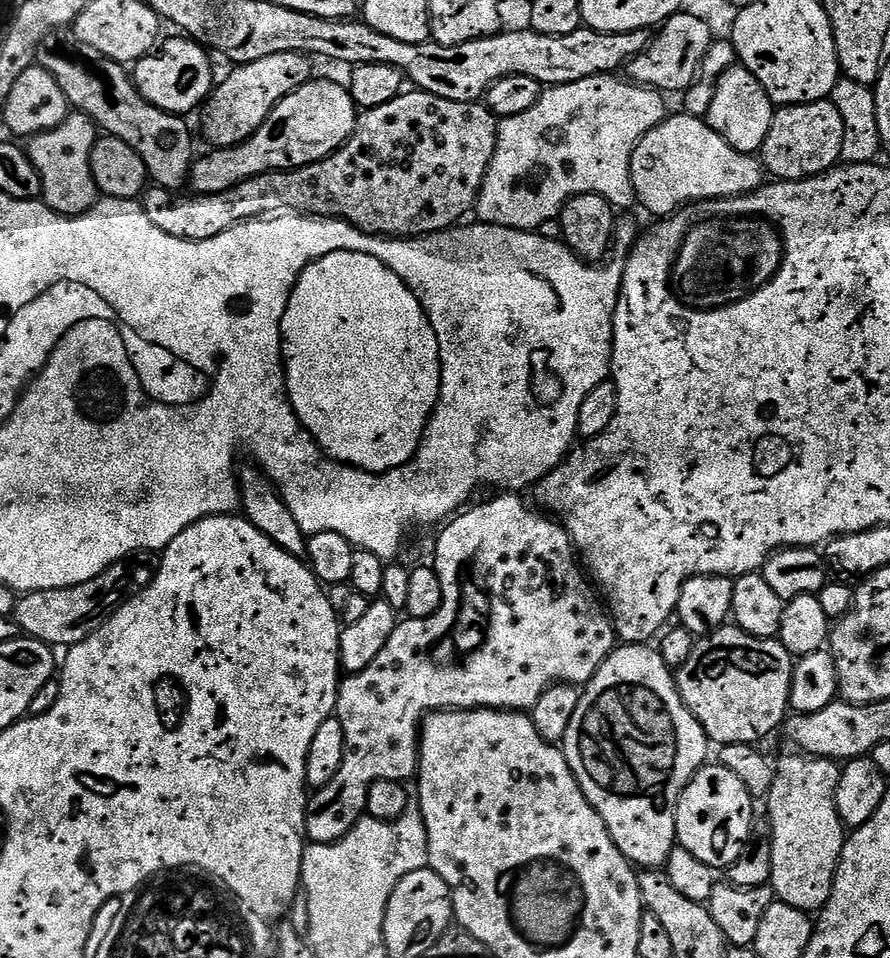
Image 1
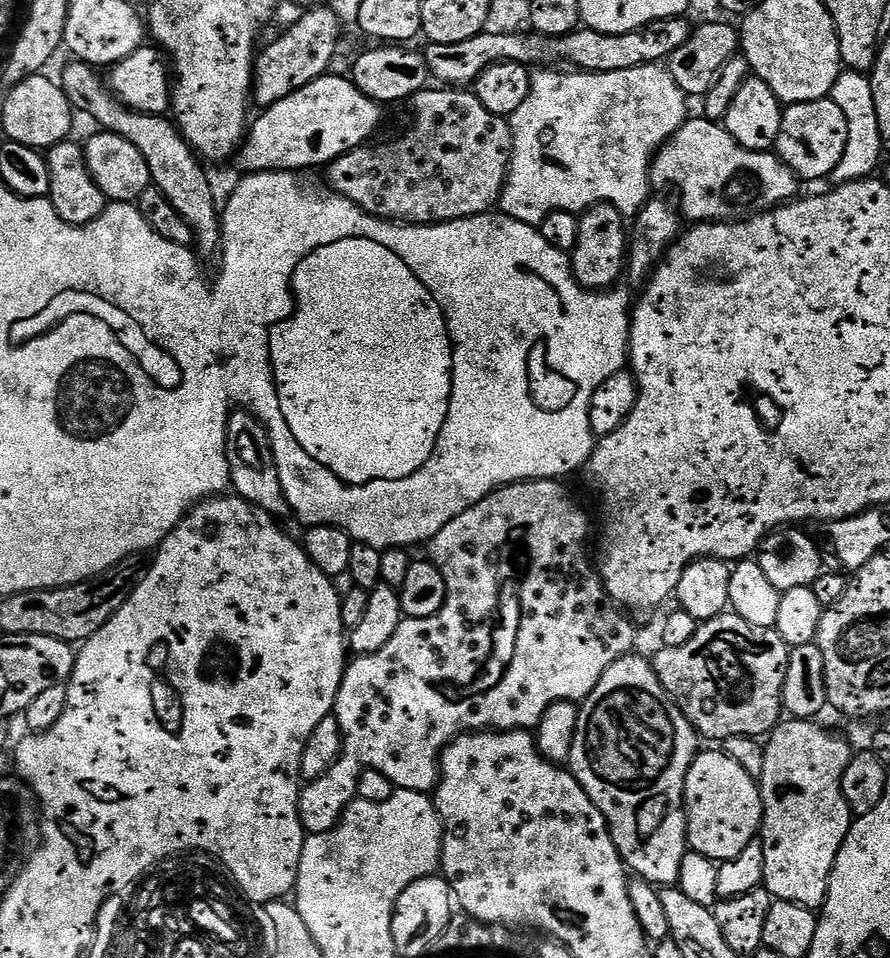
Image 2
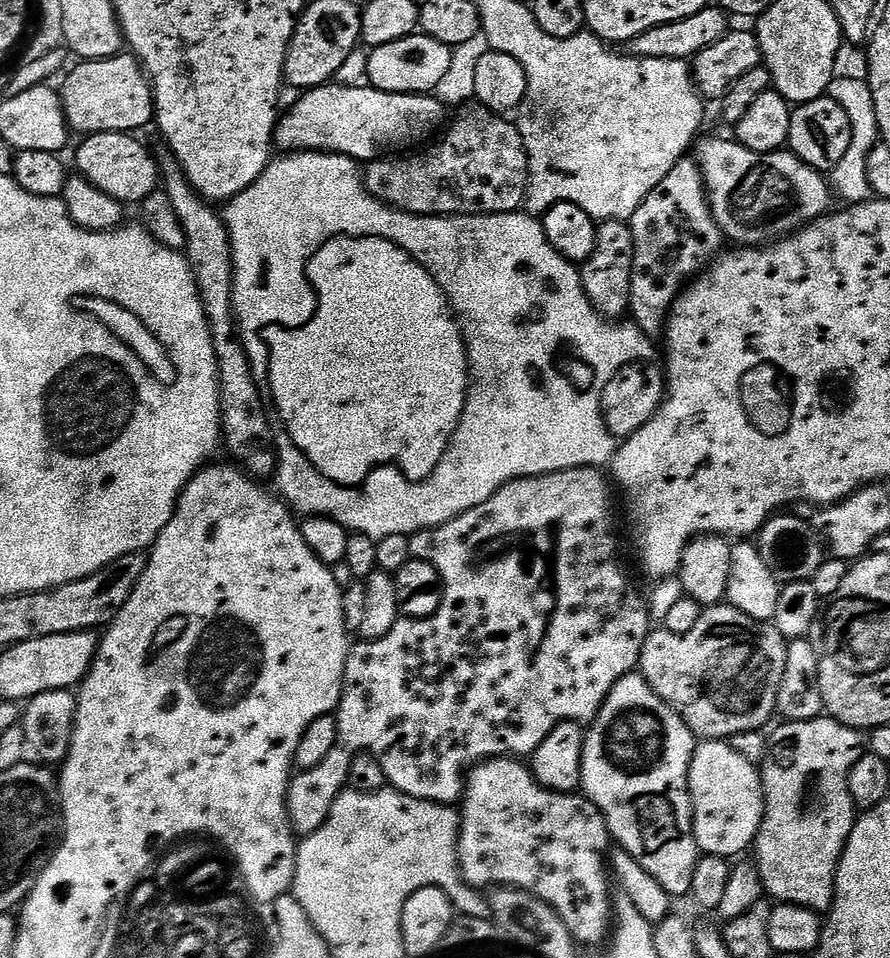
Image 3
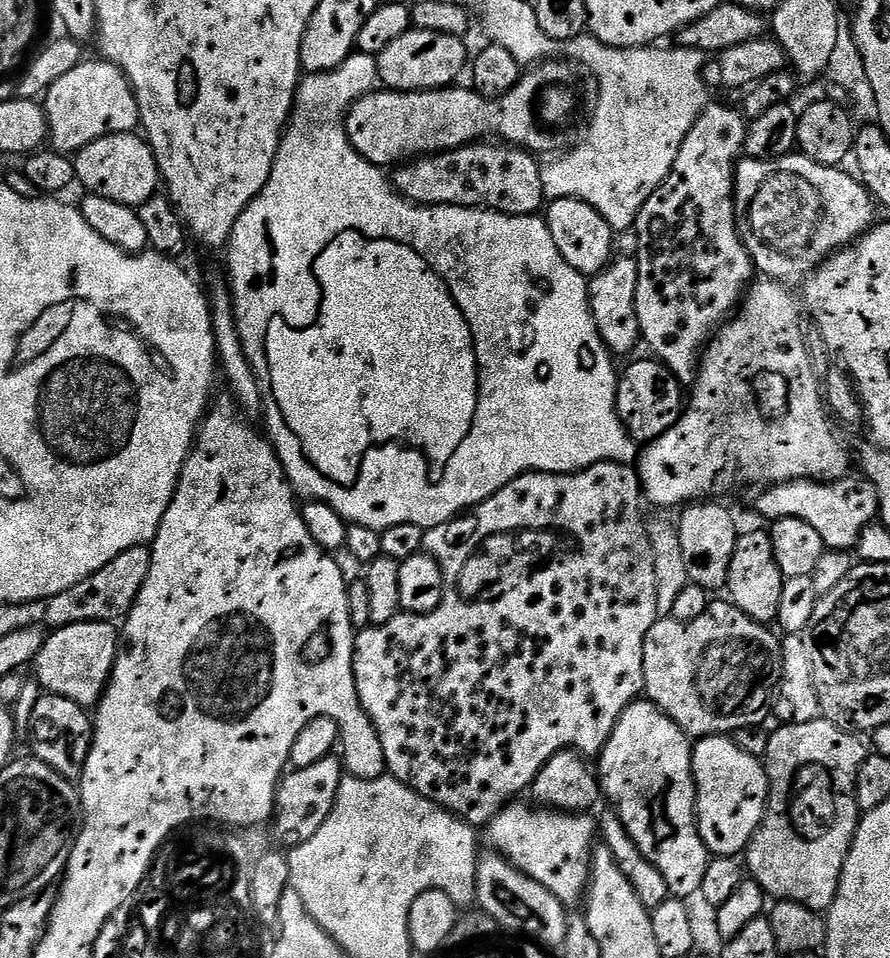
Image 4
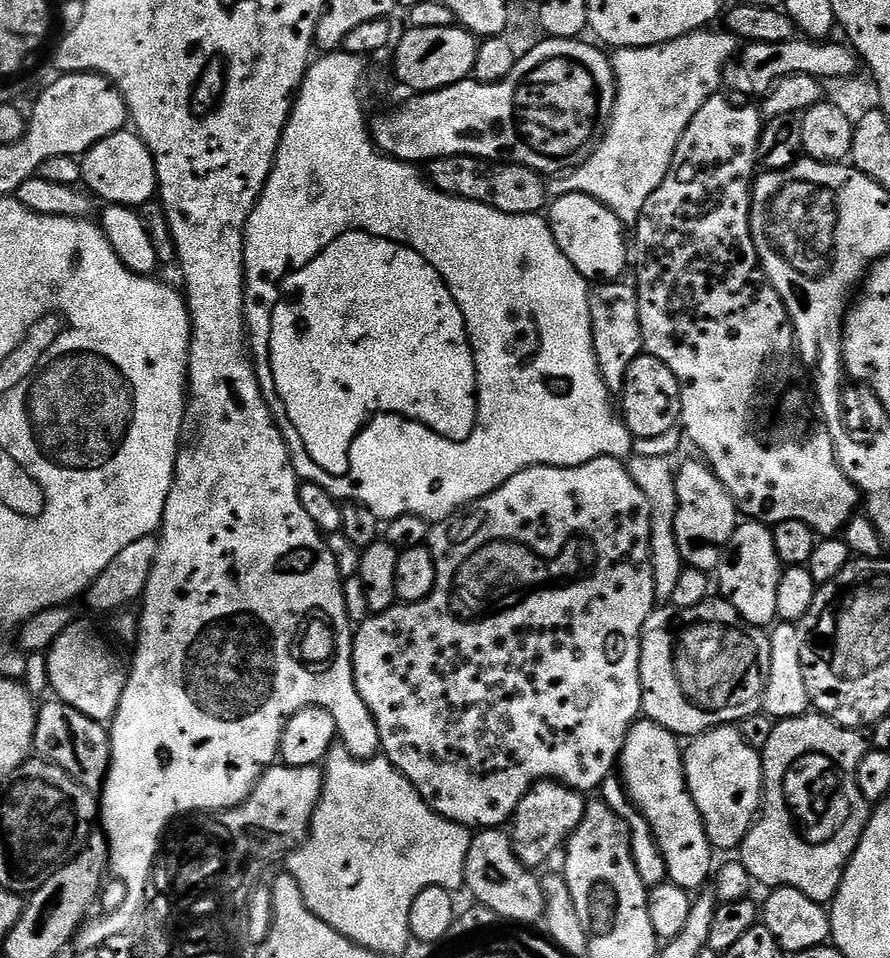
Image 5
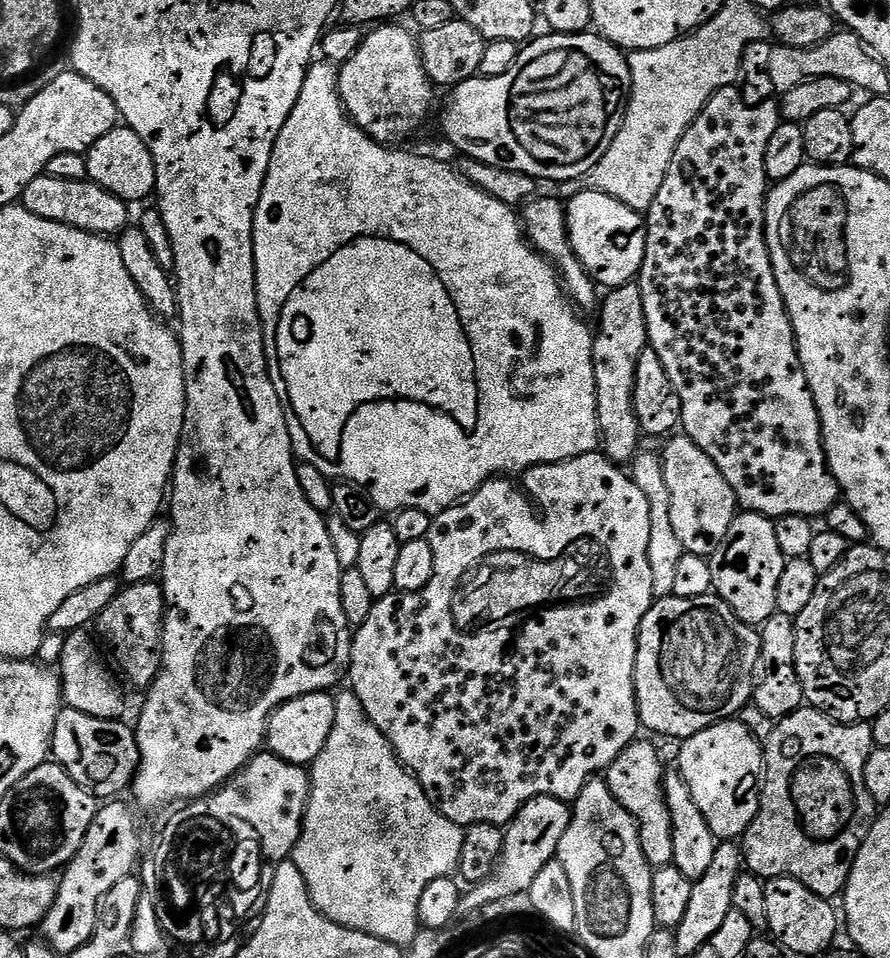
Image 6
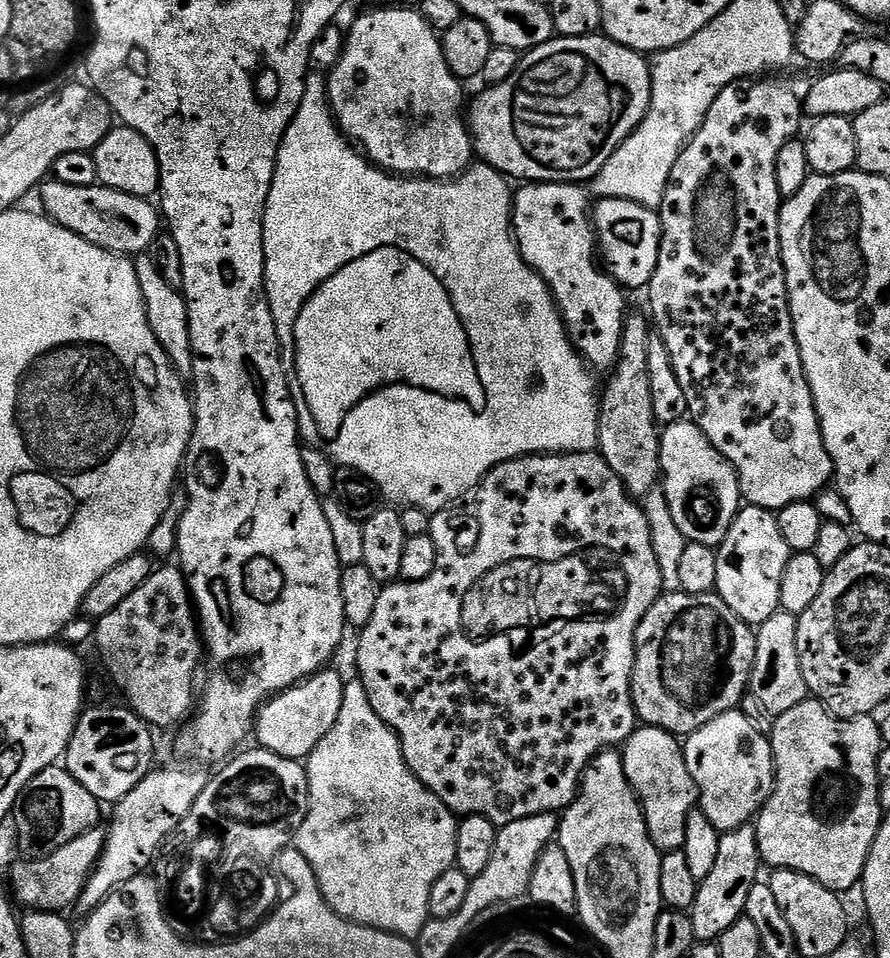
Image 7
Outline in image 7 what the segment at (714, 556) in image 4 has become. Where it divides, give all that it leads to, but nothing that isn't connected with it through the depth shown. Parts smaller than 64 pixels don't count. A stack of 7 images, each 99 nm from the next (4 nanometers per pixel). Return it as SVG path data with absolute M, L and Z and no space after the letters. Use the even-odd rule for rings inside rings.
M691 419L667 425L659 437L662 487L670 514L674 514L674 523L678 525L678 530L682 530L685 540L719 548L742 507L740 483L734 466L718 454L710 438L706 438L706 434L702 434Z

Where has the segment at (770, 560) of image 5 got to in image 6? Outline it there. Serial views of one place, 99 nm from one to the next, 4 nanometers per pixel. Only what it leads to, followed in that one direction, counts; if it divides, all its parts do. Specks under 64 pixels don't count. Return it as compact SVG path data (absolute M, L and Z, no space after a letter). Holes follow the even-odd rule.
M741 511L712 561L712 592L724 599L742 622L762 626L776 612L778 581L786 558L778 546L775 523L757 512Z

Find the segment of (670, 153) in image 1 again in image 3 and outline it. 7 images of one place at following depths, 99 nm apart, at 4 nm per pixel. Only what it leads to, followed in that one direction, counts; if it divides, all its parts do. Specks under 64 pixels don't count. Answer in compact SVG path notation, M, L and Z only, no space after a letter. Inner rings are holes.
M732 138L702 140L695 145L694 159L700 166L712 217L721 233L737 245L767 246L829 211L828 203L834 200L829 181L792 151L755 152Z

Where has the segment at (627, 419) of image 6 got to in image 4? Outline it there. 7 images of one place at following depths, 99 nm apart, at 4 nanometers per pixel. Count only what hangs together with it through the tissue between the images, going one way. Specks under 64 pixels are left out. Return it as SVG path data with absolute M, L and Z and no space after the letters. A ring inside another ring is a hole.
M617 255L596 276L588 280L588 305L594 318L594 326L613 357L631 357L636 343L641 343L638 314L636 313L636 291L638 290L638 266L635 255Z

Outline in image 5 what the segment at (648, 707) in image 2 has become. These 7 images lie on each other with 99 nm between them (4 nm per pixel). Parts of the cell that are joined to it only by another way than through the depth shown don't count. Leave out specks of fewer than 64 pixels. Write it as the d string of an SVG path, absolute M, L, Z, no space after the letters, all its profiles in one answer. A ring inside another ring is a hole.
M637 719L620 752L618 775L632 797L632 803L639 808L646 822L650 822L650 830L662 850L662 858L666 858L669 881L679 888L700 890L713 875L714 849L708 841L698 806L688 793L684 752L680 744L681 741L670 730L658 726L653 720Z

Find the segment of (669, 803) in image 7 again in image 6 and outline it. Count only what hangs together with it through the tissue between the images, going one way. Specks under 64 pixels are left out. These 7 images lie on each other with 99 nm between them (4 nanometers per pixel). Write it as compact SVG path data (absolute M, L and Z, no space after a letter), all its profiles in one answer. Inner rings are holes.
M643 738L633 740L606 769L610 794L614 794L614 798L622 802L622 806L639 824L642 854L646 854L646 862L653 870L674 863L674 826L668 799L664 797L665 775L666 767L664 768L663 762L660 761L659 750Z

